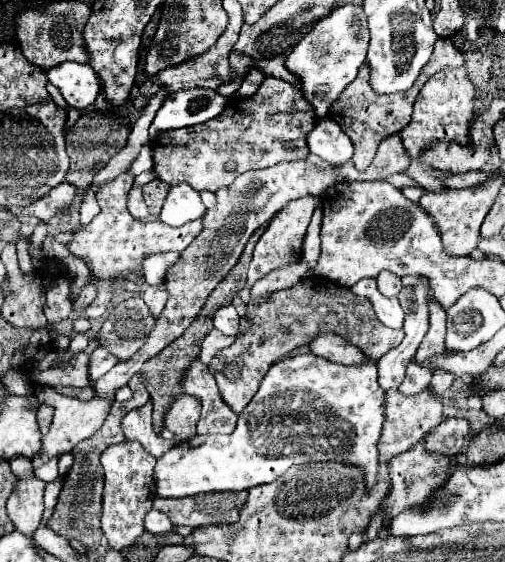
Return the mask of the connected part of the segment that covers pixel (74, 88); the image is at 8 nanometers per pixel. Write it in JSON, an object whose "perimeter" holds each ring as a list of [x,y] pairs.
{"perimeter":[[[60,63],[50,69],[50,81],[60,89],[70,107],[86,109],[100,93],[100,81],[90,65]]]}

